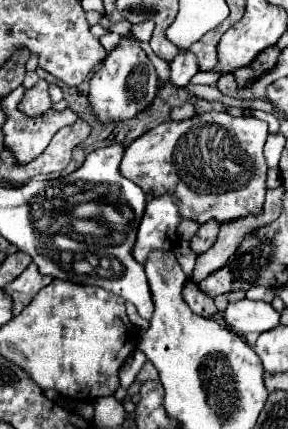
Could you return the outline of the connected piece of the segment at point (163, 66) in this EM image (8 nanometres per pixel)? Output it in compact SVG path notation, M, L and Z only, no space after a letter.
M137 41L139 43L139 47L147 53L147 57L151 59L151 62L153 63L156 73L159 77L159 79L163 82L164 86L170 86L173 87L173 84L169 81L169 63L166 61L163 61L162 59L159 59L153 51L151 51L151 47L149 47L149 43L141 43L141 41Z

